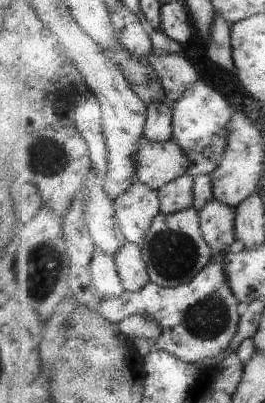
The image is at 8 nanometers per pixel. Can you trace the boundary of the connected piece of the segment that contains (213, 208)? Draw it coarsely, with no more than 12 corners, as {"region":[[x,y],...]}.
{"region":[[215,198],[201,212],[217,258],[238,240],[237,208]]}

